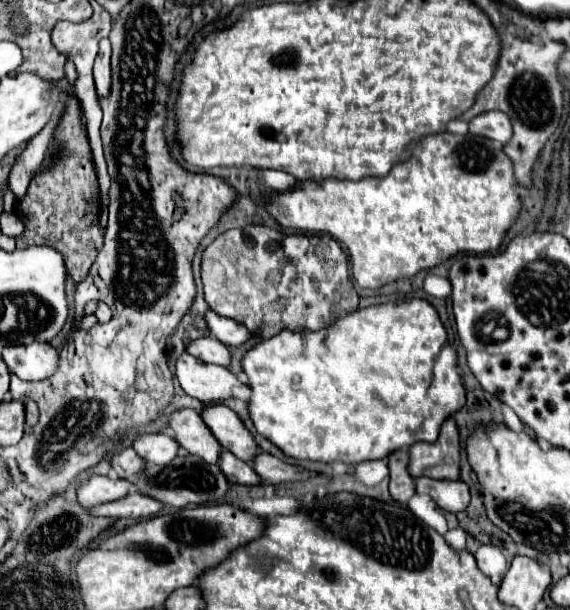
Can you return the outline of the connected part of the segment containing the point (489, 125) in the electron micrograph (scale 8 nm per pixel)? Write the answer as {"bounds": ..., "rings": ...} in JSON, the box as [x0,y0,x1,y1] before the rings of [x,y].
{"bounds":[469,111,513,145],"rings":[[[489,111],[489,113],[477,115],[469,123],[469,133],[481,135],[487,139],[495,139],[505,145],[505,143],[509,143],[511,135],[513,135],[513,127],[511,127],[511,119],[505,113]]]}

